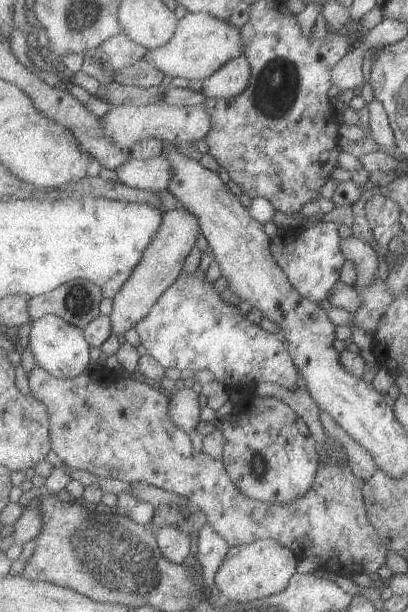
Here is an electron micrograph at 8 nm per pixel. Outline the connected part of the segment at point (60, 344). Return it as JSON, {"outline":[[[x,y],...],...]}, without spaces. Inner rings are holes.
{"outline":[[[51,314],[34,320],[30,343],[36,364],[43,366],[45,370],[60,379],[77,378],[77,376],[89,372],[89,366],[91,366],[91,362],[94,362],[93,356],[91,356],[92,343],[89,342],[84,329],[57,315]]]}

